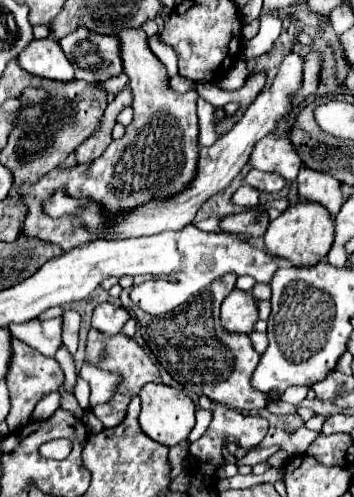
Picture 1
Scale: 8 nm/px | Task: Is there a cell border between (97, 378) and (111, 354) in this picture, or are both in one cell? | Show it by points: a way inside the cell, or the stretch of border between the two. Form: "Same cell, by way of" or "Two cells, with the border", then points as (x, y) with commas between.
Two cells, with the border (86, 362), (100, 367), (100, 369), (120, 375), (120, 383), (116, 387), (116, 394), (113, 394), (112, 399), (93, 406)

